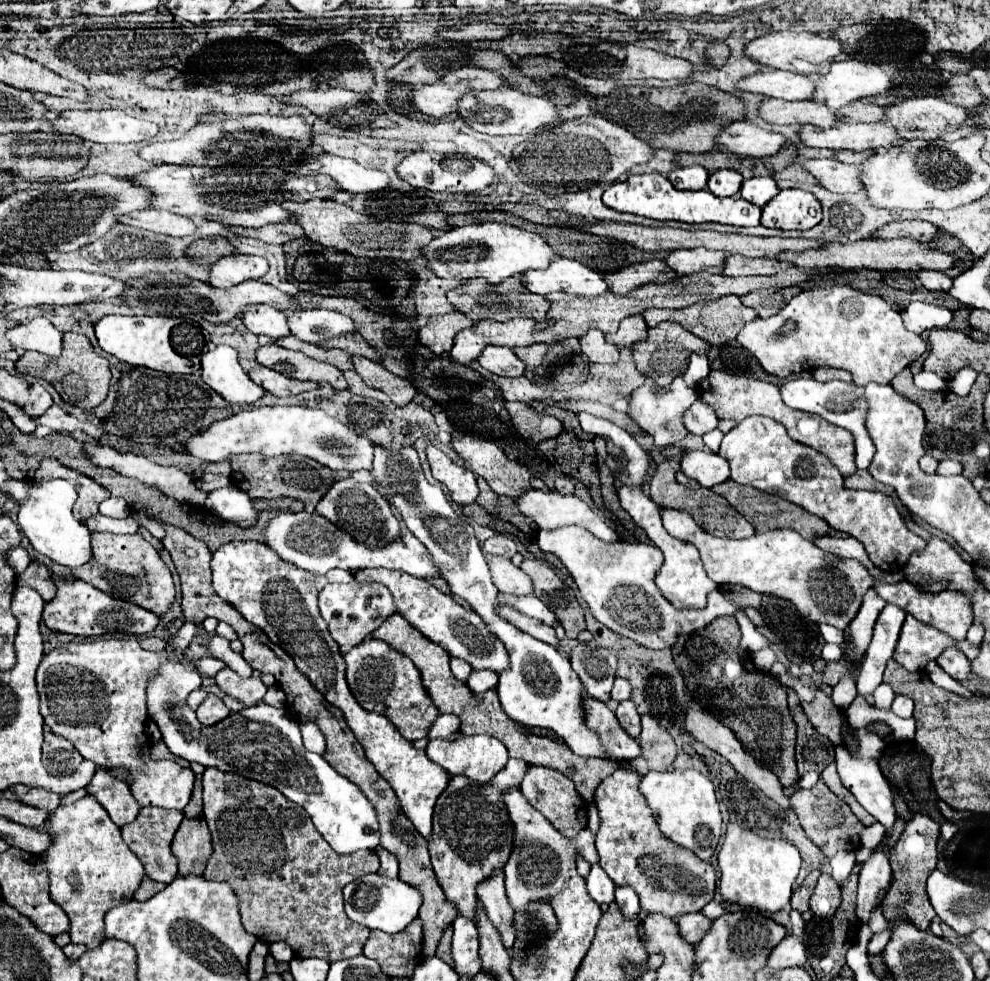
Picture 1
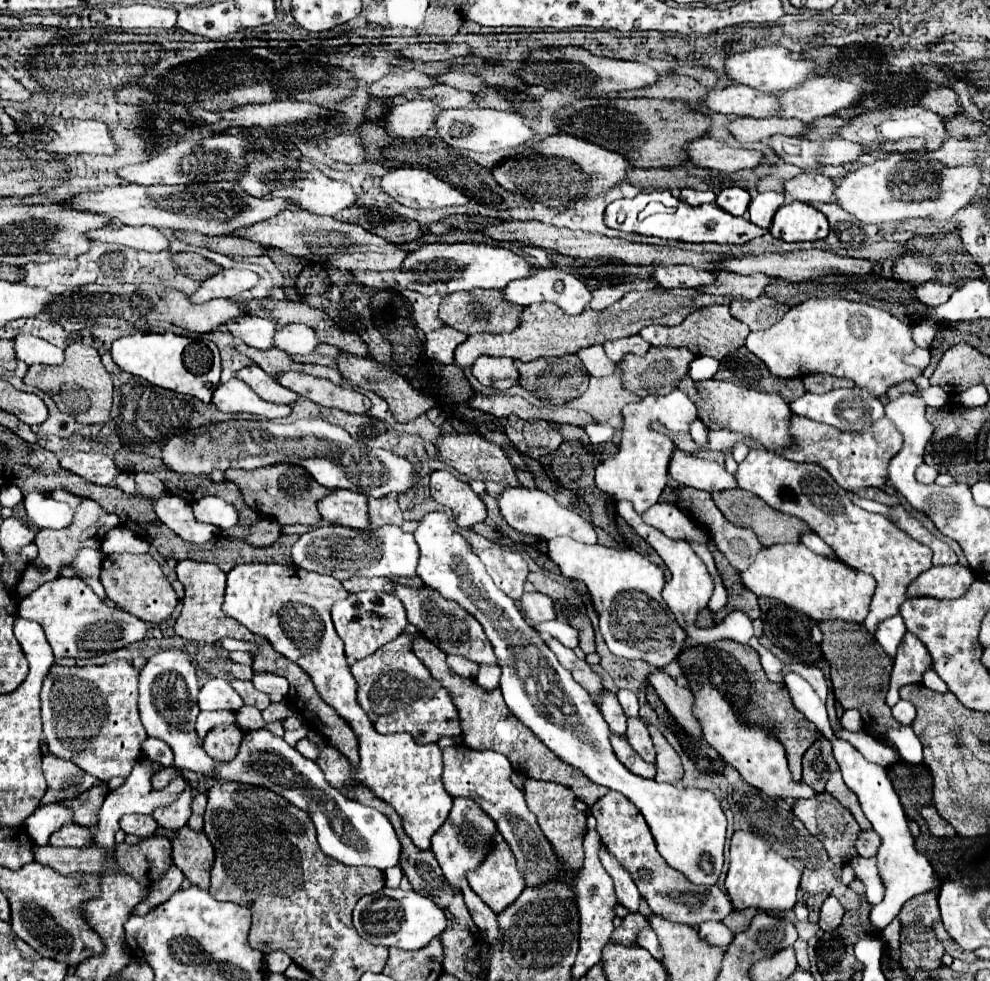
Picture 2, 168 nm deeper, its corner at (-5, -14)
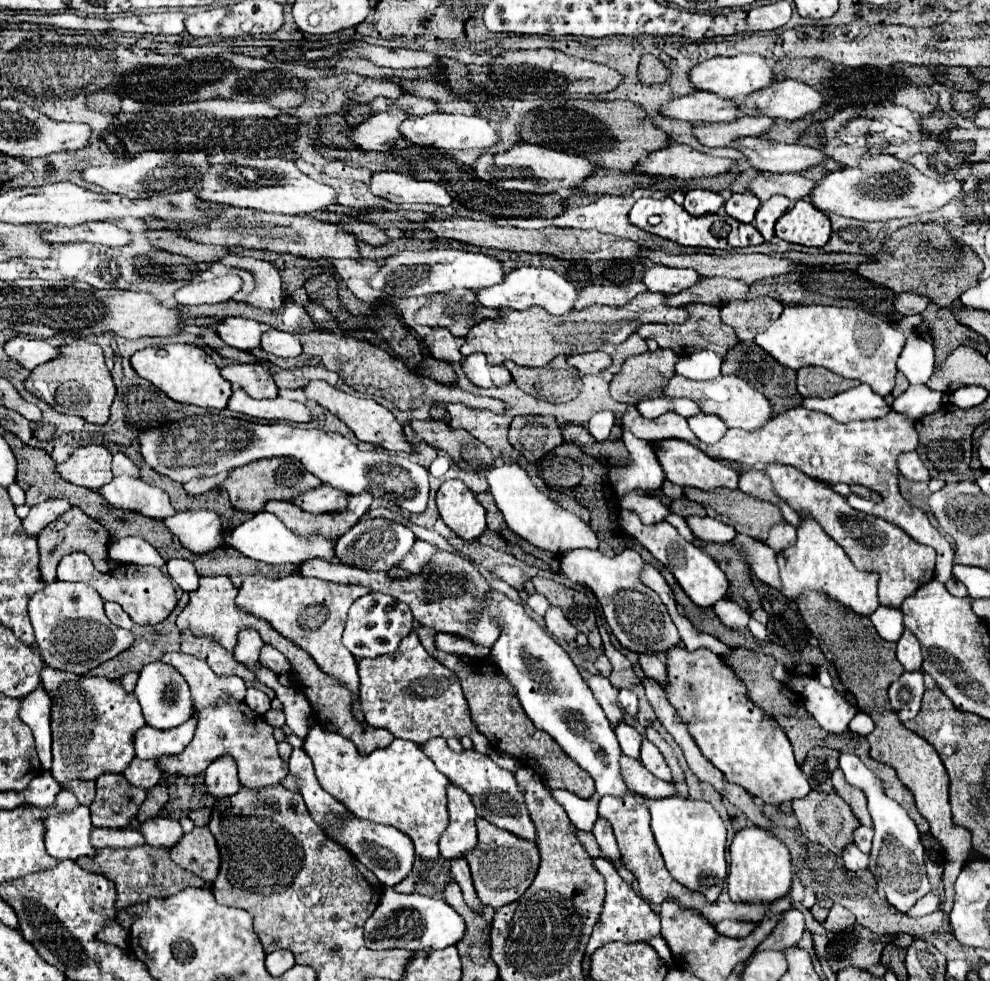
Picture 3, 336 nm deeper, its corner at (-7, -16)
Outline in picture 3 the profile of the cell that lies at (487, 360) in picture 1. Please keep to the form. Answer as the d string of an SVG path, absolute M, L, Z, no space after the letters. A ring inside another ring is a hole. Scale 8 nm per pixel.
M470 354L462 362L462 370L468 376L468 380L476 386L482 388L492 388L492 386L504 386L512 380L510 372L504 366L492 366L486 362L486 356L482 354Z

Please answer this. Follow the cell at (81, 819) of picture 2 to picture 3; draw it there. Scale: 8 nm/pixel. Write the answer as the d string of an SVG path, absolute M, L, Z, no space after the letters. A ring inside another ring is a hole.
M102 774L96 780L96 798L90 806L92 824L102 828L130 826L146 796L148 790L132 786L124 774Z

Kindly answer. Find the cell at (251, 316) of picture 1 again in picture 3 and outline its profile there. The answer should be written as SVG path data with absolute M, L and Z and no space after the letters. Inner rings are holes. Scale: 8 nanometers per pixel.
M224 318L216 324L216 334L232 348L238 350L252 350L260 346L264 326L256 320L246 318Z

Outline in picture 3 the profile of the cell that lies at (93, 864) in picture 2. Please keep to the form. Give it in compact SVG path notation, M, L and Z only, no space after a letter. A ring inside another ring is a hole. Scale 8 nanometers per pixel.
M148 844L136 846L136 848L128 848L128 850L126 848L124 850L104 848L104 850L98 850L94 860L92 858L80 858L76 864L82 866L84 870L104 874L106 878L110 878L116 884L116 890L118 890L116 910L126 910L128 906L136 904L136 902L146 902L152 896L156 896L156 898L172 896L172 894L184 890L186 886L210 888L198 876L194 876L188 870L180 868L178 864L174 864L172 858L170 858L170 850L154 848L154 846L148 846Z

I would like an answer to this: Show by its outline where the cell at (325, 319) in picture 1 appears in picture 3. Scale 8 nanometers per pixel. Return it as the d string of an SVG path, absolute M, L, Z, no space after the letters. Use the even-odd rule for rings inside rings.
M268 328L262 334L260 348L264 352L280 356L280 358L292 358L292 356L300 356L302 354L302 344L298 342L298 336L290 334L290 332L276 330L276 328Z

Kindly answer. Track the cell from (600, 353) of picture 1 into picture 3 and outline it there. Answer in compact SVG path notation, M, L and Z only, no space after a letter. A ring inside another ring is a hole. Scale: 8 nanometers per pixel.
M598 350L598 352L590 352L590 354L568 356L566 362L584 374L600 374L610 366L612 360L610 360L610 354Z

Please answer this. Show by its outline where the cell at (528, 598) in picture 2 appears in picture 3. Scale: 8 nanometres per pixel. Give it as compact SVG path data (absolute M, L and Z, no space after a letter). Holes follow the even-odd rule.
M550 608L544 616L544 622L546 622L546 630L556 638L556 640L562 640L562 642L574 642L574 636L578 636L578 630L566 620L566 616L562 614L560 608Z

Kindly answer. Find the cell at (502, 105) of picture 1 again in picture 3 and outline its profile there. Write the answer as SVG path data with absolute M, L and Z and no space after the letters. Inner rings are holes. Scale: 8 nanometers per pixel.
M432 112L426 116L408 116L402 122L402 138L410 140L422 148L436 148L436 150L488 150L498 142L498 136L492 124L480 116L462 116L462 114L444 114Z

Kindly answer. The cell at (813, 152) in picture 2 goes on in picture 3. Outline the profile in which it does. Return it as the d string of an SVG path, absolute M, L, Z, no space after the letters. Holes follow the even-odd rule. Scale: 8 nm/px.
M760 136L738 140L734 146L744 154L748 164L760 172L802 172L826 160L824 152L818 148L780 144Z

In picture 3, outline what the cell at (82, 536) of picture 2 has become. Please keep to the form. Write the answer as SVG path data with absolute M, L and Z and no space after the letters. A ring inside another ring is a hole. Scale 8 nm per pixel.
M72 508L66 514L62 514L56 522L48 524L40 534L38 534L38 548L40 548L40 572L42 572L42 580L44 582L54 582L56 580L56 566L58 562L72 552L84 552L90 556L90 560L94 562L98 572L106 572L110 570L106 564L106 556L108 556L108 540L110 534L104 526L96 524L96 520L92 520L90 516L84 516L84 512L80 508Z

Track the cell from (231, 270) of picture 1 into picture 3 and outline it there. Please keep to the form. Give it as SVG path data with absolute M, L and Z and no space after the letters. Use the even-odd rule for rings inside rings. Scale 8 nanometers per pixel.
M234 274L218 276L212 280L190 282L182 286L174 298L180 306L196 306L196 304L218 304L230 300L242 288L242 280Z

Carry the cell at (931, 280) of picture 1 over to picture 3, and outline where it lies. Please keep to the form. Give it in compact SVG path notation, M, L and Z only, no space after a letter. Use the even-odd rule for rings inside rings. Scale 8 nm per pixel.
M912 292L898 294L896 300L894 300L894 308L896 308L896 312L900 312L900 314L920 314L920 312L926 310L928 304L930 304L928 298L918 296L918 294L912 294Z

